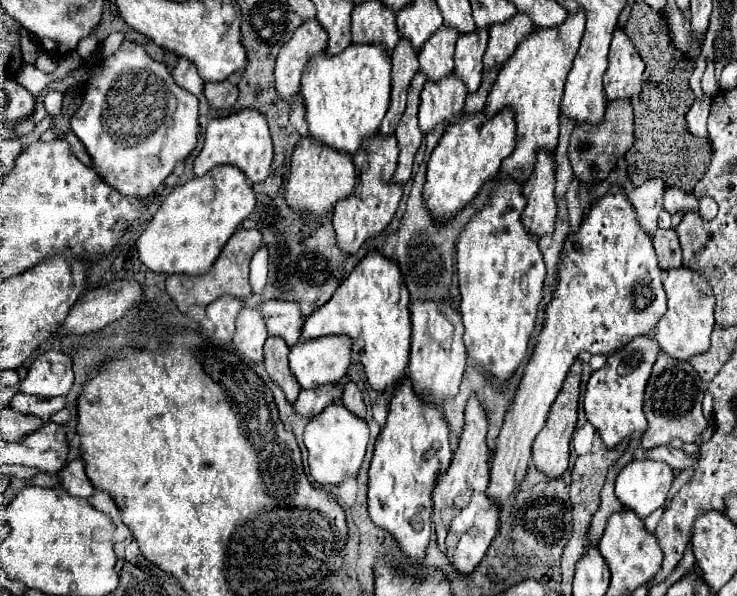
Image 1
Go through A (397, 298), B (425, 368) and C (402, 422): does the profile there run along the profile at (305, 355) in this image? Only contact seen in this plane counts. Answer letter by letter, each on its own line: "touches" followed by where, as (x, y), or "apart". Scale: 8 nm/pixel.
A: touches (333, 335)
B: apart
C: apart

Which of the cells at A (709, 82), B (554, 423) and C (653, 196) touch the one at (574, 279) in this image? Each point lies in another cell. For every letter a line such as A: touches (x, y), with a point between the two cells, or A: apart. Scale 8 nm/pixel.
A: apart
B: touches (549, 409)
C: touches (636, 215)

